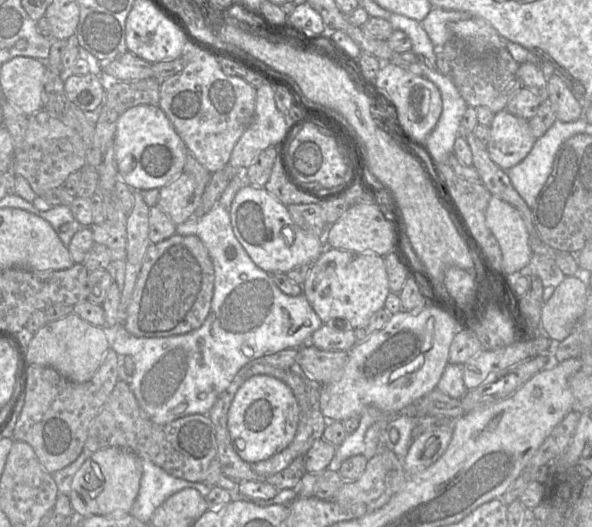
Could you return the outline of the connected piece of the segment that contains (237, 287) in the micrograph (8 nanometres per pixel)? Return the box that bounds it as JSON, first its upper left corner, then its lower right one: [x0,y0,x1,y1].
[107,174,323,425]

